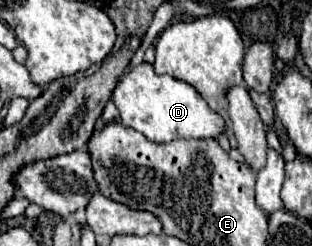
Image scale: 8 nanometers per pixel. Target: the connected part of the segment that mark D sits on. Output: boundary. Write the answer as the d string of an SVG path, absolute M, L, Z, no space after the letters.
M142 62L138 68L126 72L120 78L112 100L120 110L122 124L142 132L150 142L156 144L168 144L178 138L216 140L220 134L228 132L224 118L214 112L190 84L184 84L174 78L158 78L154 68L146 62Z

